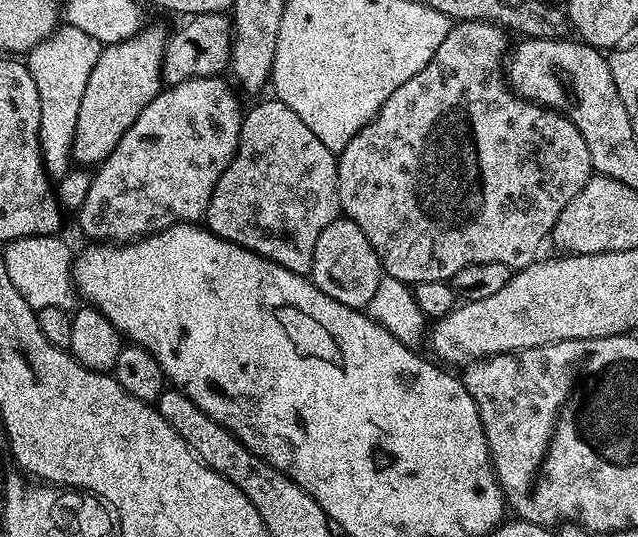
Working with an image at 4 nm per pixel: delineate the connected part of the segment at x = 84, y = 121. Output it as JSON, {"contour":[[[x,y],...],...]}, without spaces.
{"contour":[[[146,25],[131,40],[123,40],[119,44],[111,44],[102,49],[99,60],[95,60],[95,68],[91,68],[91,77],[87,80],[87,88],[83,91],[83,101],[79,104],[79,120],[75,123],[75,140],[73,141],[73,162],[81,168],[96,168],[111,152],[115,152],[115,144],[123,140],[123,132],[139,120],[139,112],[155,100],[155,96],[163,89],[161,65],[165,55],[167,30],[161,26]]]}

